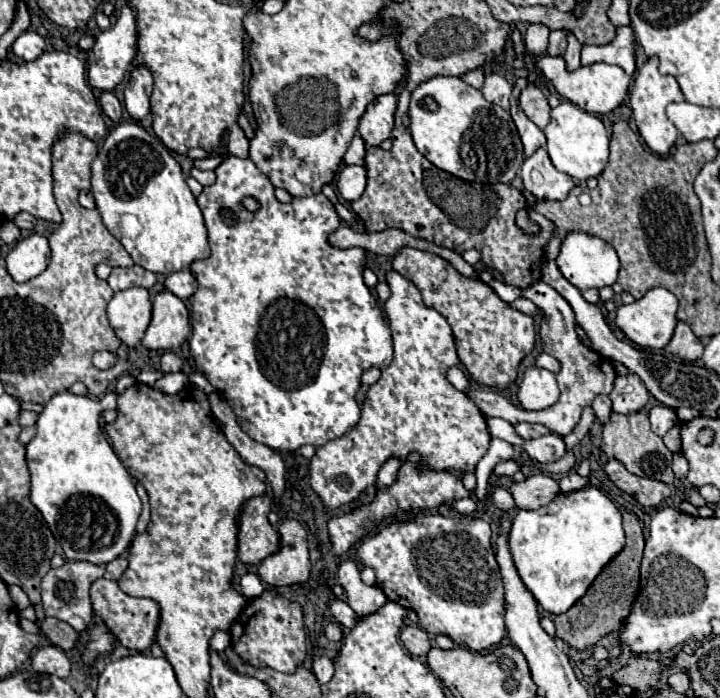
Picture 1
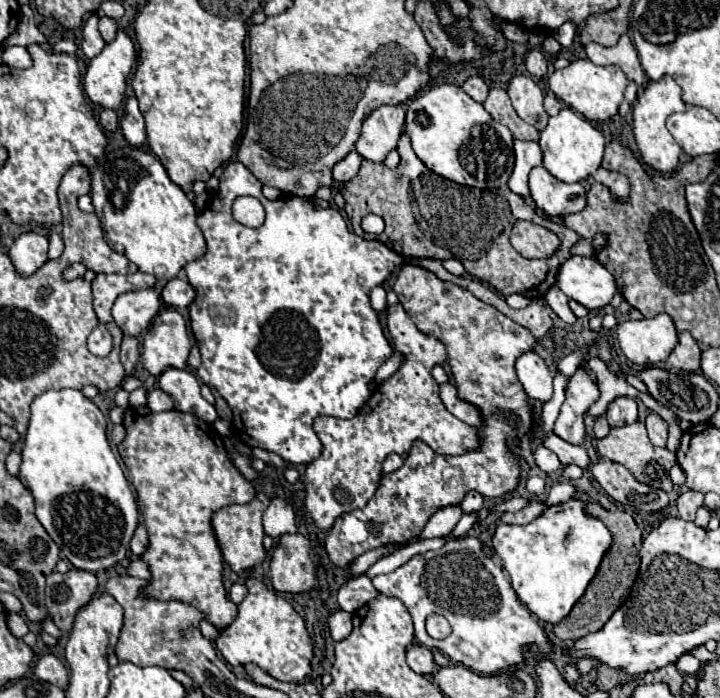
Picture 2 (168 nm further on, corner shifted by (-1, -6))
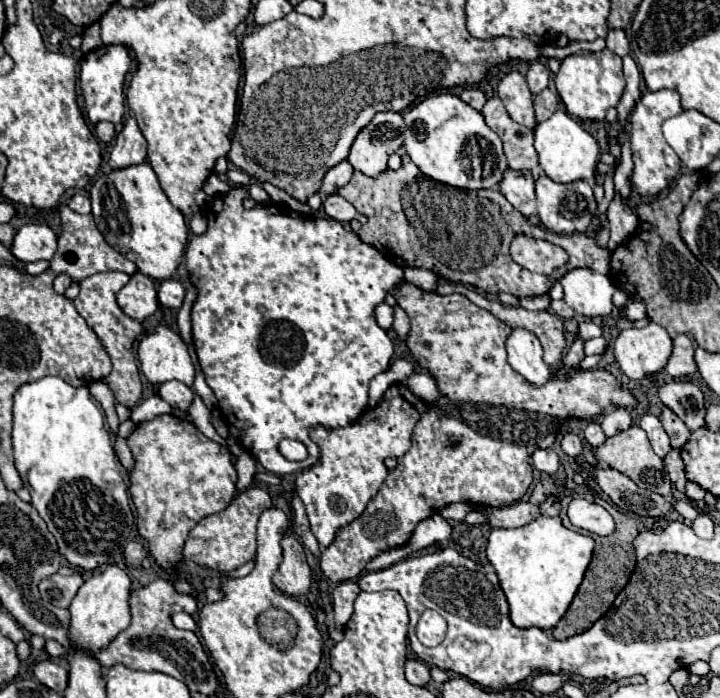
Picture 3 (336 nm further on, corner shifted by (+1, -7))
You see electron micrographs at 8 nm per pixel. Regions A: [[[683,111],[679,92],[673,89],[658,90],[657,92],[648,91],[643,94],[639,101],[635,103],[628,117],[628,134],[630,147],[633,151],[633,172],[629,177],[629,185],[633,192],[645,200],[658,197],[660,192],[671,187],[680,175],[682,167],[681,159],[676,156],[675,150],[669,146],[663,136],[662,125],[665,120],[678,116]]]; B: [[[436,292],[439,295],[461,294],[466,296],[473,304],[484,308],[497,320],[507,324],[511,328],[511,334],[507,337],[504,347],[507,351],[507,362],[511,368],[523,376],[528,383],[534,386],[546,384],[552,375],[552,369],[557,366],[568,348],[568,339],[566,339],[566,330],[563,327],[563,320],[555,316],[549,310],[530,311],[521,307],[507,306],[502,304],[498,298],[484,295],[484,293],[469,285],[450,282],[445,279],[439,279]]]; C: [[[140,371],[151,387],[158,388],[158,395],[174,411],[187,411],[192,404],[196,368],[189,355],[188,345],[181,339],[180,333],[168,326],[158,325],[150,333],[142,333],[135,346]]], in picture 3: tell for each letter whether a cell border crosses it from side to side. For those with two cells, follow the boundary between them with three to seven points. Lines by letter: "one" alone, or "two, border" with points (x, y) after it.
A: one
B: two, border (511, 329), (513, 327), (525, 327), (531, 331), (540, 342), (544, 362), (551, 369)
C: two, border (155, 386), (165, 383), (170, 379), (176, 379), (191, 388)

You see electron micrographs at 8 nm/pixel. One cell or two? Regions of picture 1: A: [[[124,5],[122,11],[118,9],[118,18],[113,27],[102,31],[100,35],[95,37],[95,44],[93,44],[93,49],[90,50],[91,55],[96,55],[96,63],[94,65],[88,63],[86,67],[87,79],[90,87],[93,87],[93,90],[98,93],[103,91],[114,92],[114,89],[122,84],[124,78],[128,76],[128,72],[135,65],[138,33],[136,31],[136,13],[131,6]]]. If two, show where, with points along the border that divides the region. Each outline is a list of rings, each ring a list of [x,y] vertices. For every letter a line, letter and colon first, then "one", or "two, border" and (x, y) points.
A: one

